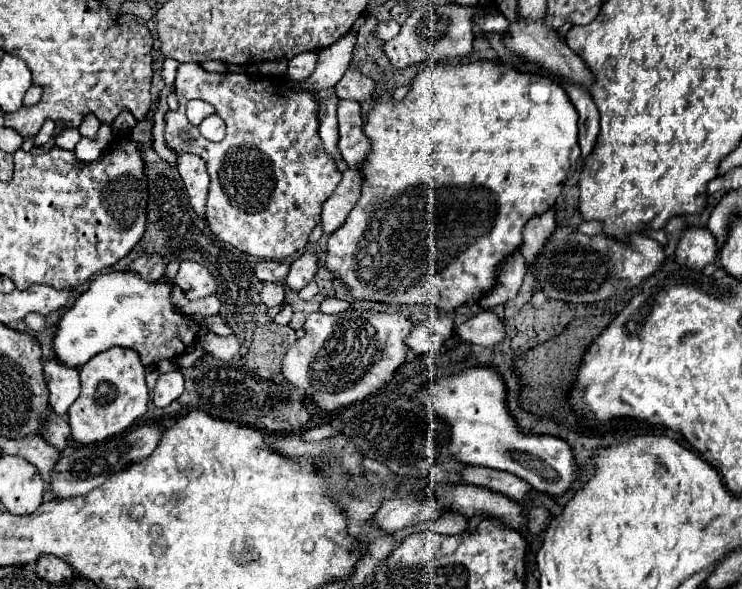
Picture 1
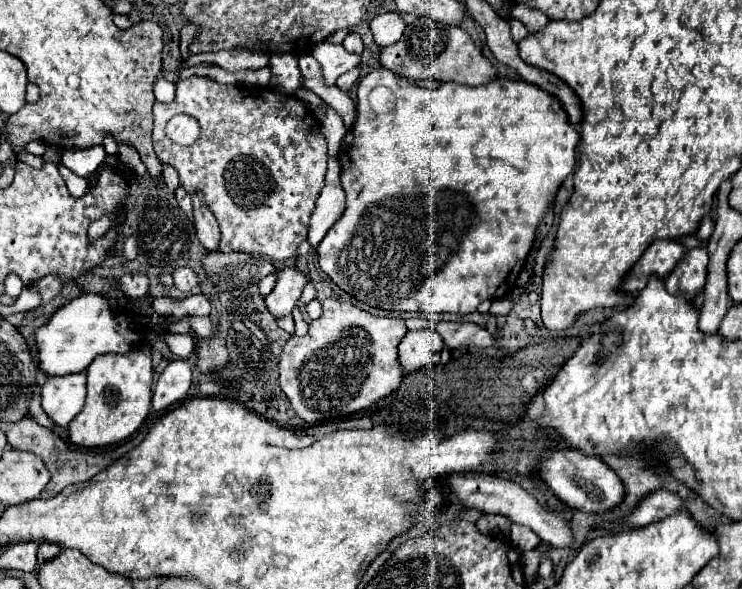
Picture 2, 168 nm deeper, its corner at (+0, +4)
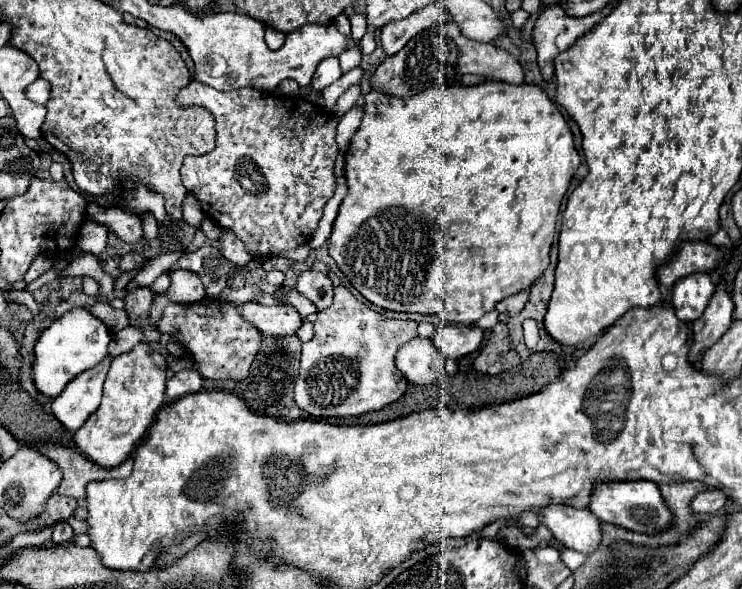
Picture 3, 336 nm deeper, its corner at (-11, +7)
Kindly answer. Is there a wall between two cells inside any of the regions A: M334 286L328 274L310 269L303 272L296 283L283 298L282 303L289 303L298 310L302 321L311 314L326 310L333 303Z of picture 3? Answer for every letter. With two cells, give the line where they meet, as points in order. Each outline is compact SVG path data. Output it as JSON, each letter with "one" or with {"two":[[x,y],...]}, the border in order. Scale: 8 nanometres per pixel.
{"A":{"two":[[295,289],[308,298],[319,310]]}}

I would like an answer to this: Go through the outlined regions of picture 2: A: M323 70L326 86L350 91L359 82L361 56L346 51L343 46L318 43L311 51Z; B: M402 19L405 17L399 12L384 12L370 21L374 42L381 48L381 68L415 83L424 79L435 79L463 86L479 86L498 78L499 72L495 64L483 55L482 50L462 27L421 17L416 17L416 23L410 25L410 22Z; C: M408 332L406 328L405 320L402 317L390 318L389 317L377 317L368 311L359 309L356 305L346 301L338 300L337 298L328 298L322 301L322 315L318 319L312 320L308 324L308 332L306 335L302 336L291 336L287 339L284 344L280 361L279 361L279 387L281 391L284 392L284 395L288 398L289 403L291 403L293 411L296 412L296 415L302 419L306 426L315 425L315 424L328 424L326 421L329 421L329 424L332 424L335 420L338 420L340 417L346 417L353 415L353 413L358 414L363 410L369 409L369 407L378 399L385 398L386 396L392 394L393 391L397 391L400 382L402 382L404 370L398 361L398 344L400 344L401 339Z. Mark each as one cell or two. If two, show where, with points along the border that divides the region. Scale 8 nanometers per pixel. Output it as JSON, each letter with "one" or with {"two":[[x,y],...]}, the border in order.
{"A":{"two":[[360,66],[346,70],[335,81],[334,86]]},"B":{"two":[[406,22],[401,36],[392,44],[381,48]]},"C":"one"}

